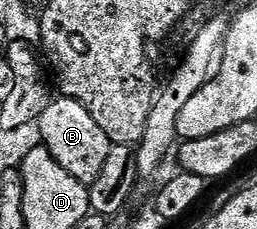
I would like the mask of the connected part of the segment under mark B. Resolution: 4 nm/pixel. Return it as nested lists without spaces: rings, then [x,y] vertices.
[[[52,98],[45,113],[39,117],[38,125],[43,138],[42,146],[55,158],[57,165],[65,169],[65,173],[73,173],[77,181],[88,185],[97,181],[101,168],[105,166],[105,157],[109,157],[113,145],[109,137],[105,137],[105,129],[101,129],[101,125],[89,117],[89,109],[85,109],[85,105],[72,99]]]

